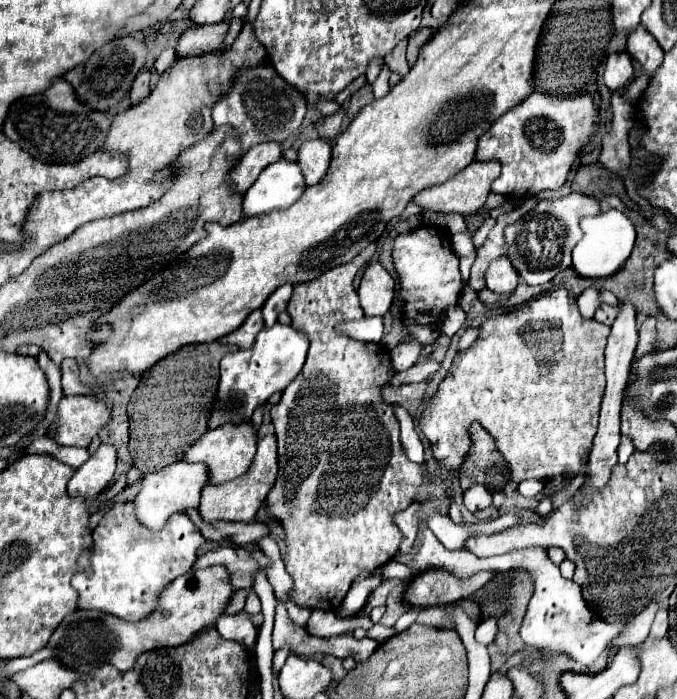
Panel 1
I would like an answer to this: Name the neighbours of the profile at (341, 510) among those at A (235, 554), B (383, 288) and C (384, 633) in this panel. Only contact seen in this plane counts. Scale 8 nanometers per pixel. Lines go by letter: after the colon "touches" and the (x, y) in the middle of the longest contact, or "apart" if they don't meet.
A: apart
B: touches (360, 303)
C: apart

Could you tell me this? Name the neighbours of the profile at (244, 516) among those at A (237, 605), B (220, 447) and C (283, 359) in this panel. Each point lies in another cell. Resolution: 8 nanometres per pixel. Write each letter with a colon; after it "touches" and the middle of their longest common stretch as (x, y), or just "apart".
A: apart
B: touches (242, 473)
C: apart

